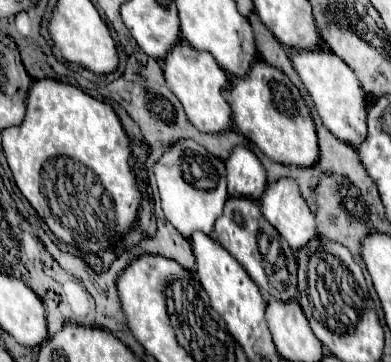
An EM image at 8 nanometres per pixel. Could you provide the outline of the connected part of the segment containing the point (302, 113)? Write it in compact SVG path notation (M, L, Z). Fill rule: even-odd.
M257 60L245 78L237 78L231 82L225 98L231 104L237 130L255 146L259 146L265 156L287 166L311 168L317 164L319 144L313 118L297 88L289 82L289 78L285 78L283 72L271 68L263 60Z

